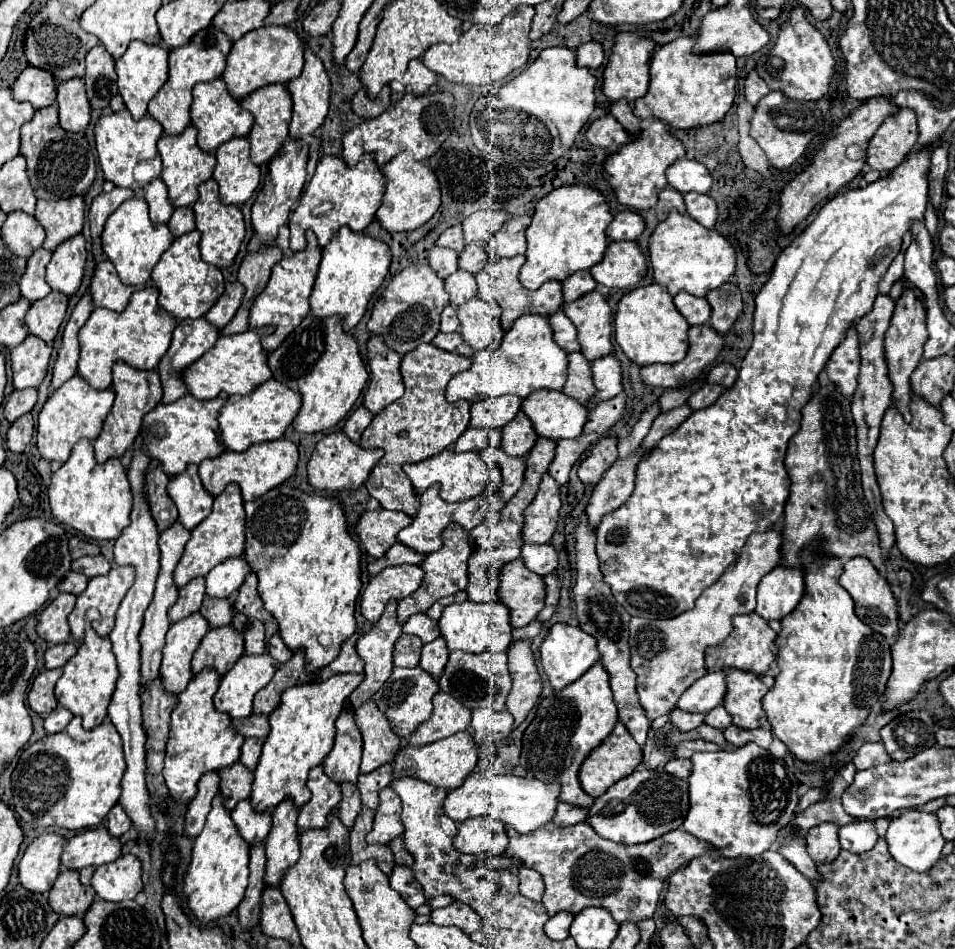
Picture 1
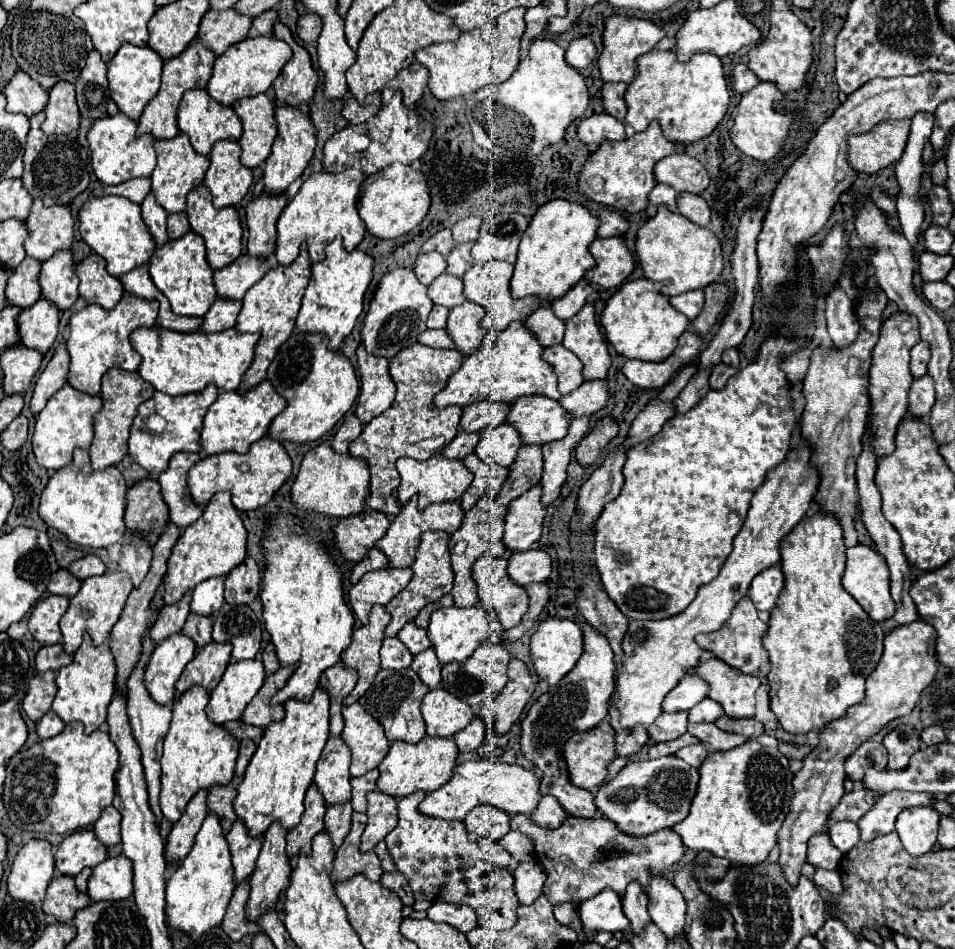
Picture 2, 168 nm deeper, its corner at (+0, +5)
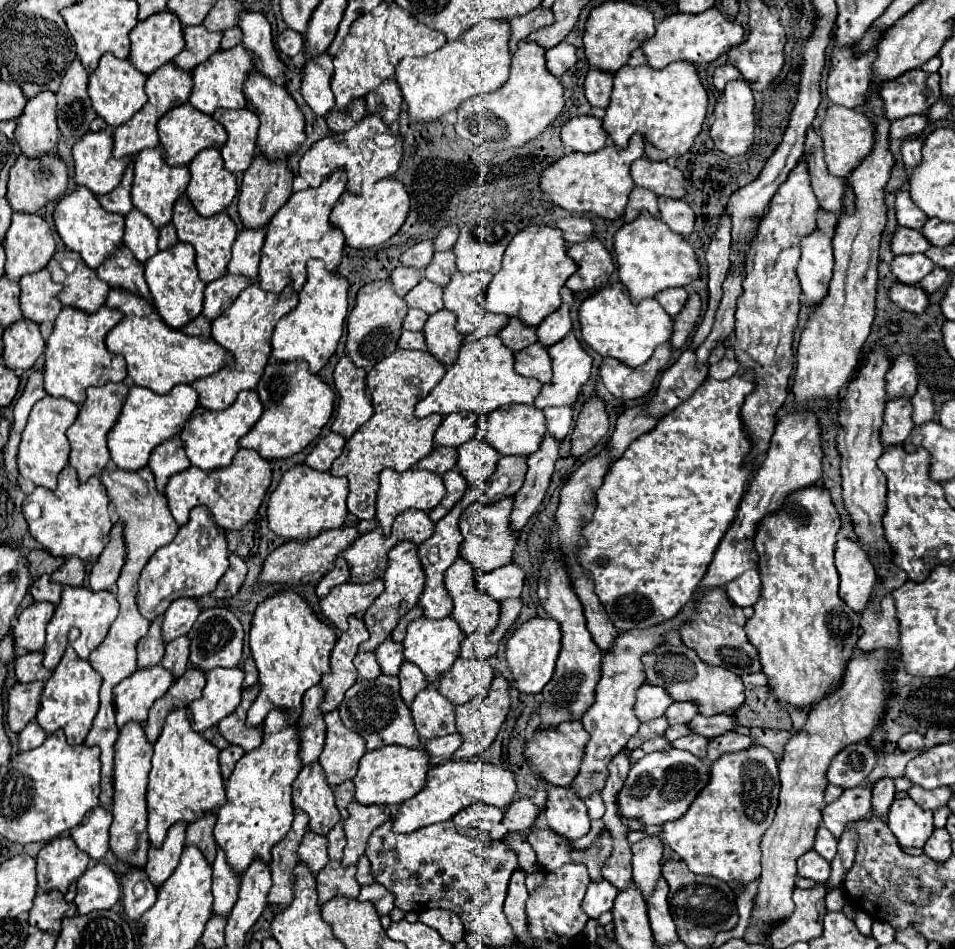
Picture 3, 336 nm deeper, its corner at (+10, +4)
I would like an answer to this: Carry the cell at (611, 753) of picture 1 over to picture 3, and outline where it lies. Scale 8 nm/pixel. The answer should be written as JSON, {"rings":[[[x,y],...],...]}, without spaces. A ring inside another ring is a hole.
{"rings":[[[569,721],[555,729],[535,731],[531,741],[525,745],[525,757],[531,761],[531,765],[547,783],[553,783],[559,787],[571,787],[575,775],[579,775],[587,739],[589,739],[589,733],[583,729],[581,721]]]}

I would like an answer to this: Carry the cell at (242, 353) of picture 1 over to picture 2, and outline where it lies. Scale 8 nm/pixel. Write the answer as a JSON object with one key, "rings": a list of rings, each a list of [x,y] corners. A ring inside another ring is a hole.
{"rings":[[[155,324],[151,328],[143,326],[131,332],[131,346],[143,358],[137,372],[155,390],[171,396],[199,392],[211,382],[227,392],[237,390],[239,382],[243,380],[243,374],[253,362],[257,340],[259,334],[235,334],[233,328],[215,334],[203,334],[203,332],[181,334],[181,332],[159,328],[159,324]]]}

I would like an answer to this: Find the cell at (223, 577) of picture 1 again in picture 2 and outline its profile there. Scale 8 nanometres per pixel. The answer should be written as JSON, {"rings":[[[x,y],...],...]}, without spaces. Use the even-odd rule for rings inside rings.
{"rings":[[[211,578],[195,586],[191,594],[191,614],[213,616],[223,604],[225,578]]]}

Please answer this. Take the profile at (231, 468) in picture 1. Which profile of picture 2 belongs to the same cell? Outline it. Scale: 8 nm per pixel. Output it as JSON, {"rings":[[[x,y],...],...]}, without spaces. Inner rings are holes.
{"rings":[[[261,438],[255,444],[251,444],[251,450],[247,454],[235,454],[235,452],[223,452],[219,456],[205,456],[201,458],[187,474],[187,486],[191,500],[199,506],[205,506],[209,498],[221,490],[231,492],[231,500],[239,512],[257,510],[259,506],[265,506],[273,494],[283,486],[283,482],[291,476],[291,458],[281,446],[281,442],[271,438]]]}

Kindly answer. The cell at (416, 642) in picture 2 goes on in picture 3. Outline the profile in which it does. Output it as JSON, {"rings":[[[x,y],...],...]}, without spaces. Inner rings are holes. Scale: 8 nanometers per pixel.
{"rings":[[[389,637],[377,647],[375,655],[377,655],[377,661],[381,665],[381,673],[397,675],[401,663],[403,663],[403,643],[397,643]]]}

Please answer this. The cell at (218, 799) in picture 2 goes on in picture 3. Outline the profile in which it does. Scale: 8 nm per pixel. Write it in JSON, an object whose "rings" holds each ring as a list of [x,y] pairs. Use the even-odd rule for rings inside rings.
{"rings":[[[205,813],[203,817],[199,817],[197,821],[193,821],[187,827],[187,843],[185,845],[201,847],[201,851],[209,859],[209,863],[213,863],[215,851],[217,851],[217,843],[215,843],[215,837],[213,837],[215,821],[217,821],[215,813]]]}

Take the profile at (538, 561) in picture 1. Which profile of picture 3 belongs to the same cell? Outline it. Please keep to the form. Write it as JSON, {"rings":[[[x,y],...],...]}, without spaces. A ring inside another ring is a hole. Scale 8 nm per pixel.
{"rings":[[[507,563],[505,567],[493,569],[491,573],[483,573],[479,577],[477,587],[485,593],[491,595],[497,601],[503,601],[507,597],[519,597],[525,585],[525,571],[517,563]]]}

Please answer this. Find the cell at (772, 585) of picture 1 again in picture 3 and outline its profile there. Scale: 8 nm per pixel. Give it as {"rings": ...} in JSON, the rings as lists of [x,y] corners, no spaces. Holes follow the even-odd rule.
{"rings":[[[759,569],[745,571],[741,577],[727,583],[725,591],[735,605],[751,607],[761,597],[761,573],[759,573]]]}

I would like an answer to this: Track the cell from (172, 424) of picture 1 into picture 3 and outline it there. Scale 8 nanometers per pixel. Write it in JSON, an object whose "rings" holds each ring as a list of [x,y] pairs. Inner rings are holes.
{"rings":[[[133,385],[121,415],[107,437],[111,459],[115,461],[115,465],[127,471],[139,471],[147,467],[151,451],[161,443],[169,441],[173,435],[177,435],[183,423],[189,421],[195,407],[197,407],[197,391],[191,385],[177,385],[167,395],[157,395],[145,387]]]}

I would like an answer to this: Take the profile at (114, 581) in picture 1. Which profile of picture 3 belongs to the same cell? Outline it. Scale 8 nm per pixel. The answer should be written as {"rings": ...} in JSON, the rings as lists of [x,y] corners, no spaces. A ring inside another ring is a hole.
{"rings":[[[65,587],[63,595],[61,595],[61,603],[55,607],[55,615],[47,623],[47,643],[43,647],[43,655],[45,655],[43,663],[45,663],[45,667],[53,669],[61,661],[61,657],[65,653],[65,647],[67,647],[71,627],[77,627],[81,631],[81,635],[71,645],[73,645],[73,649],[77,651],[77,655],[81,659],[87,659],[89,653],[107,635],[109,625],[115,621],[117,615],[119,615],[119,601],[117,601],[113,591],[109,591],[109,589],[93,591],[89,587]]]}

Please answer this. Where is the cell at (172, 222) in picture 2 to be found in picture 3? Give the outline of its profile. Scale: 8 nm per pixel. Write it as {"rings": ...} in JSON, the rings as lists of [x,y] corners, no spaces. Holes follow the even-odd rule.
{"rings":[[[167,223],[165,227],[161,227],[159,231],[159,249],[167,249],[171,245],[175,245],[179,239],[177,239],[177,231],[173,227],[173,223]]]}

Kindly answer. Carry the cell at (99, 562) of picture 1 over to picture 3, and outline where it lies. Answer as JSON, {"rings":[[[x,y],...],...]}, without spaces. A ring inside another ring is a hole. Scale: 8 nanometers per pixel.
{"rings":[[[69,557],[53,575],[51,575],[53,581],[61,583],[61,585],[73,585],[73,587],[79,587],[85,579],[85,563],[77,557]]]}

